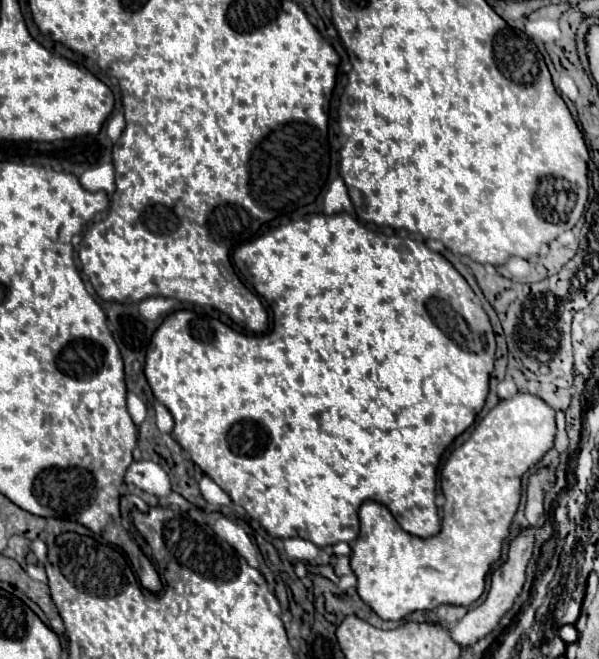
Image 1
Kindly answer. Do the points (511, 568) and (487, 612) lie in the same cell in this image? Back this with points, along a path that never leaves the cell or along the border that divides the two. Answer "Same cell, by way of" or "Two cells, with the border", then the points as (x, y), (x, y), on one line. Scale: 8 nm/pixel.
Same cell, by way of (495, 604)

